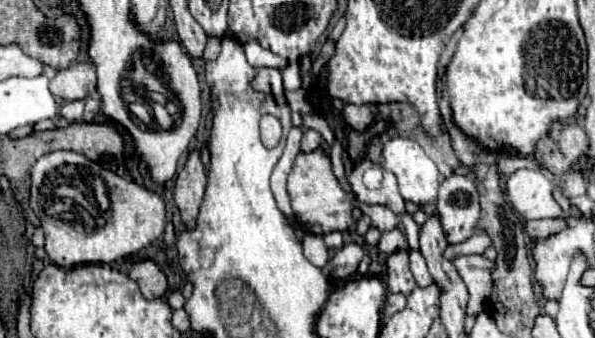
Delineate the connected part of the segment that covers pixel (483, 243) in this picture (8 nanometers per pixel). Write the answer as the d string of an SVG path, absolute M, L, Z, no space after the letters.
M477 230L469 240L461 242L461 244L447 246L445 252L443 252L443 256L451 262L451 260L455 260L457 256L465 256L465 254L483 254L489 246L491 246L489 234L485 234L483 230Z

